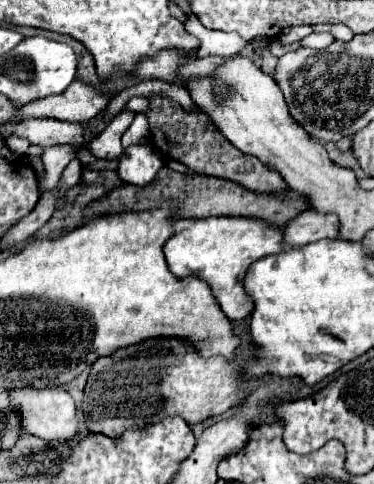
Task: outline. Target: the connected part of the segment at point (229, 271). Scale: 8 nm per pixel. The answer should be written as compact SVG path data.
M210 216L210 218L182 218L176 222L176 234L164 244L166 262L178 278L188 274L198 274L208 280L222 312L234 320L244 322L252 310L254 300L244 288L244 276L248 268L270 254L284 250L284 230L280 226L262 222L258 218L230 218L230 216Z

